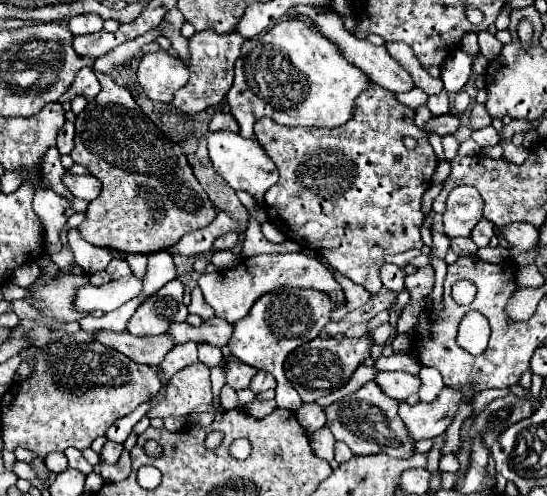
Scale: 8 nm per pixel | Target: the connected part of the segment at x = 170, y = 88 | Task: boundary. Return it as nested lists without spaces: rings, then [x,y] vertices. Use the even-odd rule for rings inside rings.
[[[165,51],[147,53],[137,67],[137,81],[145,95],[159,103],[169,103],[173,93],[189,79],[187,67],[181,59],[169,57]]]

